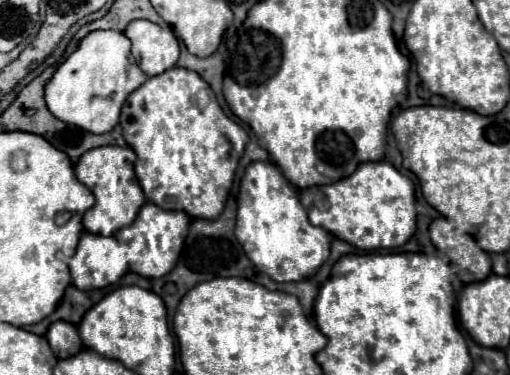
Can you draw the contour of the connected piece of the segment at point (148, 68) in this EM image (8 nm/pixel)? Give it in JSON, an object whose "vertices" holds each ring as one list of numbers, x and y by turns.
{"vertices":[[135,20,127,26,125,36,131,40,131,54,147,76,163,74,179,60,179,40,171,28]]}

